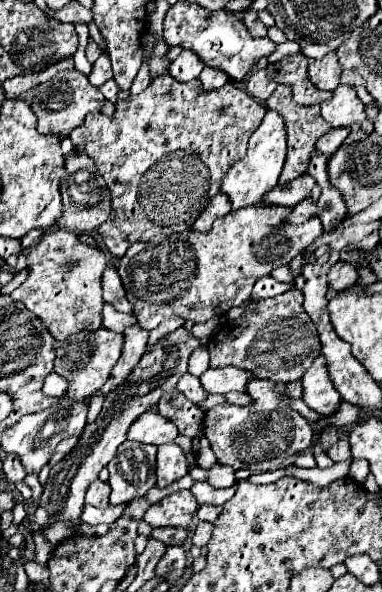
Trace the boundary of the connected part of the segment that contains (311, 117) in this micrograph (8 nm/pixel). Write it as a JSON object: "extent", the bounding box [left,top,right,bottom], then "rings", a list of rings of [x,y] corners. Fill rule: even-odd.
{"extent":[265,85,331,185],"rings":[[[277,85],[277,89],[271,93],[271,97],[265,101],[265,107],[271,109],[271,111],[277,111],[283,121],[285,121],[285,131],[287,131],[287,159],[285,159],[285,167],[281,171],[281,177],[279,177],[279,185],[287,185],[291,183],[293,179],[297,179],[299,175],[303,175],[309,167],[309,161],[311,161],[311,153],[315,149],[315,143],[321,135],[325,135],[331,127],[325,123],[325,119],[321,117],[319,113],[319,105],[313,105],[313,107],[303,107],[303,105],[297,105],[293,103],[291,99],[291,89],[287,85]]]}

